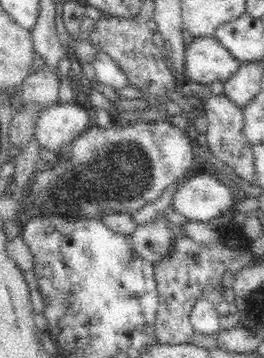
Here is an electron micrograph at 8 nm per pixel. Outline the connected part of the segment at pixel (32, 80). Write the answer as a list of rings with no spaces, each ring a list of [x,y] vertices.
[[[47,67],[31,72],[22,84],[18,101],[24,104],[36,104],[45,109],[58,102],[59,86],[61,86],[59,68]]]

